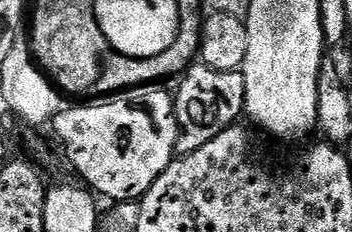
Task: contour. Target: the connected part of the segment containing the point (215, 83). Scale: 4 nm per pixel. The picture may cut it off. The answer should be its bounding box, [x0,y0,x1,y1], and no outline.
[174,65,246,156]

